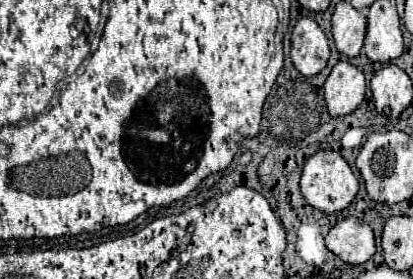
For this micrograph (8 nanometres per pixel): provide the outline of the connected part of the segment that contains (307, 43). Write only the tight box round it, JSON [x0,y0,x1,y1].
[290,17,330,77]

